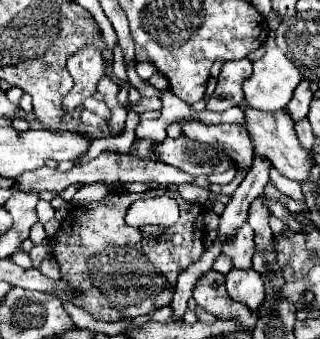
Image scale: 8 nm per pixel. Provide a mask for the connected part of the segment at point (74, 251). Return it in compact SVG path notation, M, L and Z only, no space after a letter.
M109 193L105 199L71 209L53 239L61 281L85 295L87 311L97 321L121 321L147 315L171 303L179 273L201 259L205 245L205 211L179 195L179 221L159 237L145 237L125 223L127 207L139 193Z

